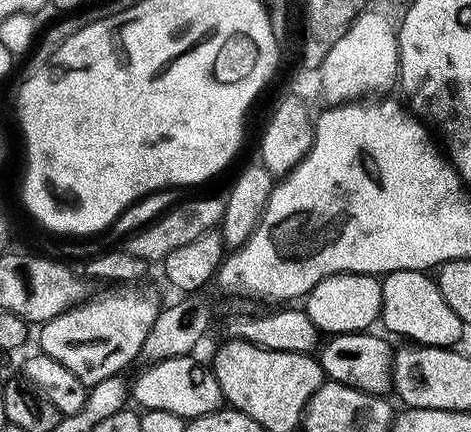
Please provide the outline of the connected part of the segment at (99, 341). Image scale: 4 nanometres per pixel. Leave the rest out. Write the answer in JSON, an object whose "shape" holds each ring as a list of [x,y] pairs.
{"shape":[[[124,288],[121,294],[104,294],[101,298],[92,296],[62,311],[39,327],[39,349],[58,364],[66,364],[87,387],[126,371],[135,358],[141,357],[143,342],[162,309],[154,291],[140,289],[144,288]]]}

